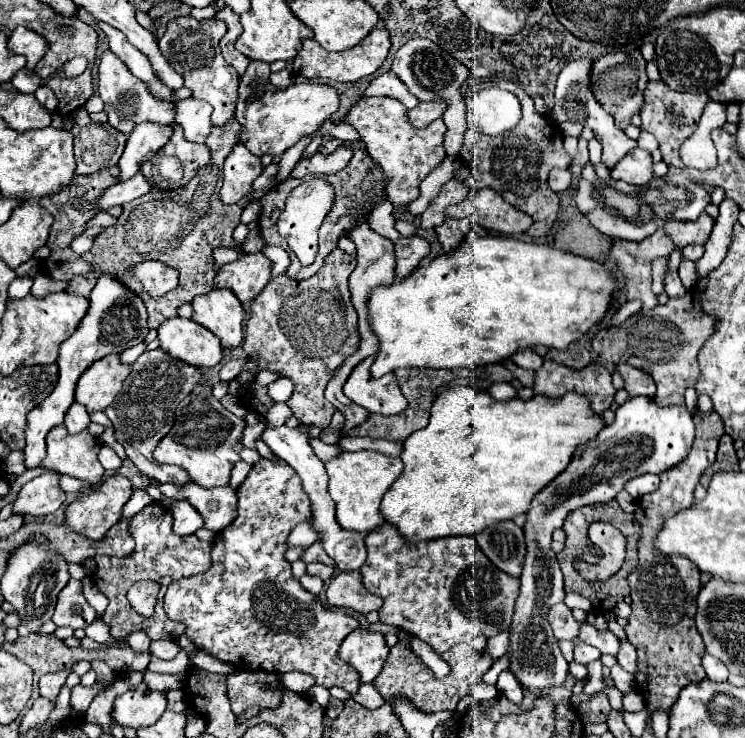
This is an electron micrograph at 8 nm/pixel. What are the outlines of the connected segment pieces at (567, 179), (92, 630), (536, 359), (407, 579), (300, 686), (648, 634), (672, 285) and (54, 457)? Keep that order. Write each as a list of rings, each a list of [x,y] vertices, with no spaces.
[[[552,168],[550,176],[548,176],[548,186],[550,186],[554,192],[568,190],[568,188],[570,188],[570,182],[572,182],[572,174],[570,174],[568,170]]]
[[[100,618],[94,620],[92,624],[88,624],[88,628],[84,628],[84,630],[86,630],[88,638],[92,638],[92,640],[96,640],[100,644],[112,644],[114,642],[114,638],[110,636],[108,624],[104,624]]]
[[[524,348],[524,350],[514,352],[512,360],[514,360],[520,368],[526,368],[526,370],[538,370],[538,368],[542,366],[542,362],[544,362],[544,360],[542,360],[534,350],[530,350],[530,348]]]
[[[384,524],[378,530],[366,536],[368,558],[362,572],[364,588],[384,600],[380,612],[380,620],[390,626],[398,626],[400,630],[414,634],[416,638],[428,642],[436,654],[446,652],[458,642],[466,642],[470,636],[496,636],[504,632],[512,622],[514,602],[518,596],[520,582],[518,578],[500,572],[476,546],[474,536],[446,536],[444,540],[430,540],[424,544],[406,544],[400,538],[400,532],[392,524]]]
[[[290,672],[282,676],[282,682],[288,690],[298,692],[298,694],[306,694],[312,686],[314,686],[314,678],[310,674],[300,674],[300,672]]]
[[[658,530],[652,532],[654,534],[642,536],[638,568],[628,576],[632,588],[632,616],[628,626],[624,626],[628,642],[638,654],[634,686],[636,692],[644,696],[648,714],[656,710],[670,710],[686,684],[706,678],[702,668],[702,656],[706,650],[702,636],[694,626],[700,570],[688,558],[668,556],[654,548]]]
[[[676,272],[666,274],[664,286],[666,286],[666,292],[668,292],[670,298],[678,298],[678,296],[684,296],[686,294],[686,288],[682,286],[682,280],[680,280],[680,276]]]
[[[60,424],[48,432],[46,444],[48,454],[42,462],[44,468],[66,476],[76,476],[88,484],[98,484],[102,480],[104,468],[96,458],[102,442],[88,430],[80,434],[68,434],[64,424]]]

